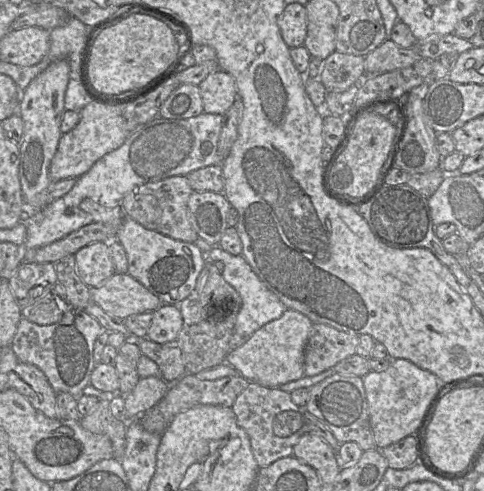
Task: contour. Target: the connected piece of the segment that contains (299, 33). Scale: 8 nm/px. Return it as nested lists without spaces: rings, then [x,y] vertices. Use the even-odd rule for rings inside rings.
[[[300,3],[286,4],[279,19],[279,28],[290,49],[303,45],[307,34],[306,7]]]

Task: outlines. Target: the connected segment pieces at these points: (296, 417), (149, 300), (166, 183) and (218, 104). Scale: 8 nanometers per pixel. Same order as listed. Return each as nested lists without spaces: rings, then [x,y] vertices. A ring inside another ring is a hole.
[[[250,382],[236,398],[232,409],[238,424],[249,436],[252,452],[260,468],[267,467],[280,458],[293,456],[294,446],[306,433],[319,435],[336,451],[341,445],[331,430],[312,415],[306,406],[296,405],[291,393],[279,387],[265,387]]]
[[[115,273],[102,285],[90,288],[92,302],[120,319],[154,312],[163,303],[128,273]]]
[[[173,176],[133,189],[122,200],[121,208],[126,217],[130,217],[146,229],[176,240],[194,243],[199,236],[189,220],[188,211],[188,201],[193,192],[186,176]]]
[[[221,69],[208,75],[198,86],[205,113],[223,115],[238,97],[234,77]]]

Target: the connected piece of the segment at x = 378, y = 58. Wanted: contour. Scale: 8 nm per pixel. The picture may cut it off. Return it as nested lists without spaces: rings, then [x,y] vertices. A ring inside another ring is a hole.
[[[386,39],[381,45],[365,56],[365,74],[381,74],[413,65],[420,59],[412,48],[403,48]]]

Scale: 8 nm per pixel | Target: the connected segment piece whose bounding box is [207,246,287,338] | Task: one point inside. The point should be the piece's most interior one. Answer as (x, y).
(259, 306)

